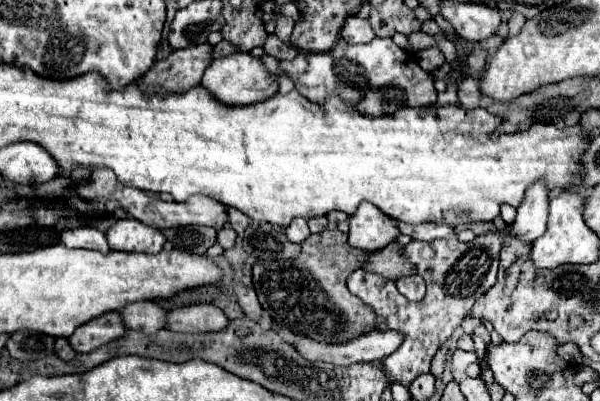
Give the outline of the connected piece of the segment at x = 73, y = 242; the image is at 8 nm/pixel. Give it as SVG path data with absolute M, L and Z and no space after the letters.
M78 227L78 229L68 229L60 235L62 243L66 247L82 247L82 249L96 249L100 253L110 253L110 245L106 241L106 235L100 233L94 227Z

